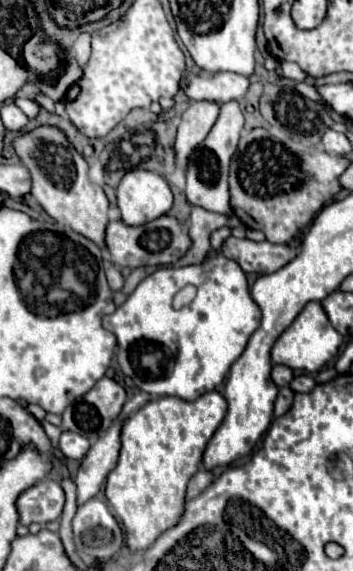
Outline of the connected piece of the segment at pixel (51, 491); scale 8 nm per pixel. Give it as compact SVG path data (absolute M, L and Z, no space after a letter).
M47 477L39 485L27 489L17 499L21 525L55 521L61 517L63 505L65 505L65 493L63 493L61 485Z

